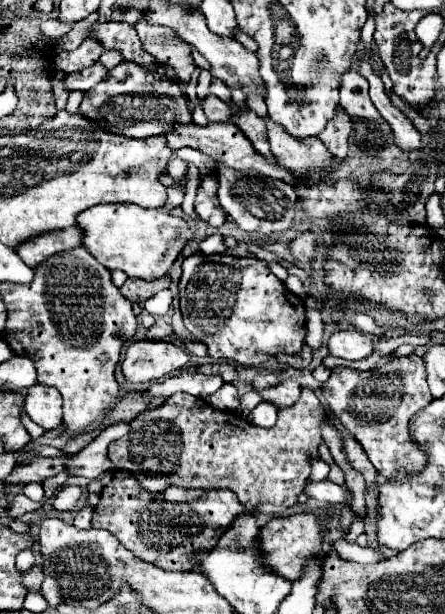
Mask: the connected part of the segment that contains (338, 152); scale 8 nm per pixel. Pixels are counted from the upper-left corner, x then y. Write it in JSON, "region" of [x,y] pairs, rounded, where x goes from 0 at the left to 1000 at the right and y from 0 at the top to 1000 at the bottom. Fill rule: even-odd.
{"region":[[[760,174],[751,194],[742,194],[742,200],[728,207],[724,217],[715,217],[715,226],[737,239],[737,246],[755,256],[755,259],[778,259],[782,256],[782,226],[791,217],[791,200],[787,200],[787,187]]]}

